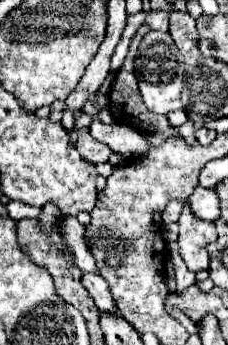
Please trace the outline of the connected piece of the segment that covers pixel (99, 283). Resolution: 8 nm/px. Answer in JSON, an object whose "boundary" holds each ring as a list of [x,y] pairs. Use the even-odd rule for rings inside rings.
{"boundary":[[[82,273],[82,285],[88,289],[88,293],[92,295],[96,307],[102,313],[114,313],[116,311],[116,303],[108,291],[108,283],[102,275],[90,275],[90,273]]]}

